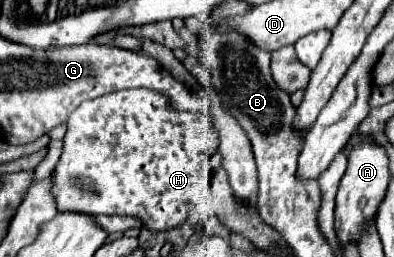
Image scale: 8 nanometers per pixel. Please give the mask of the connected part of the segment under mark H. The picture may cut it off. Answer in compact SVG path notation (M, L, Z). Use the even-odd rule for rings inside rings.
M125 89L81 103L67 121L63 153L55 167L55 199L59 211L85 211L89 215L137 215L153 231L181 225L199 201L199 189L209 183L213 169L207 159L217 149L217 135L195 113L169 111L167 99L155 91Z

